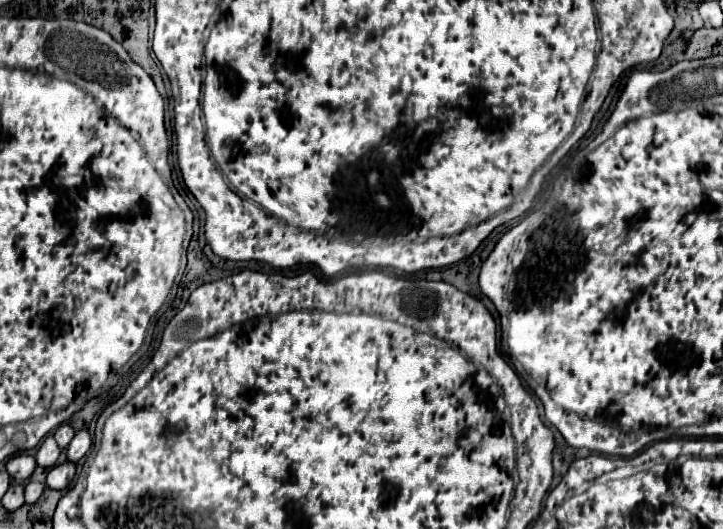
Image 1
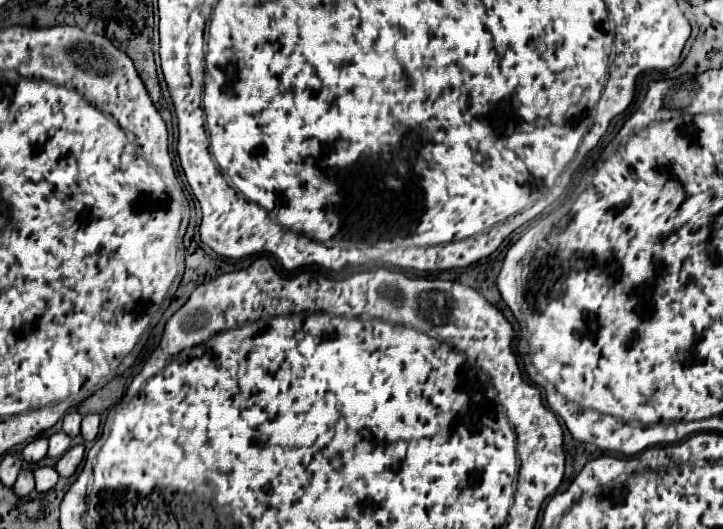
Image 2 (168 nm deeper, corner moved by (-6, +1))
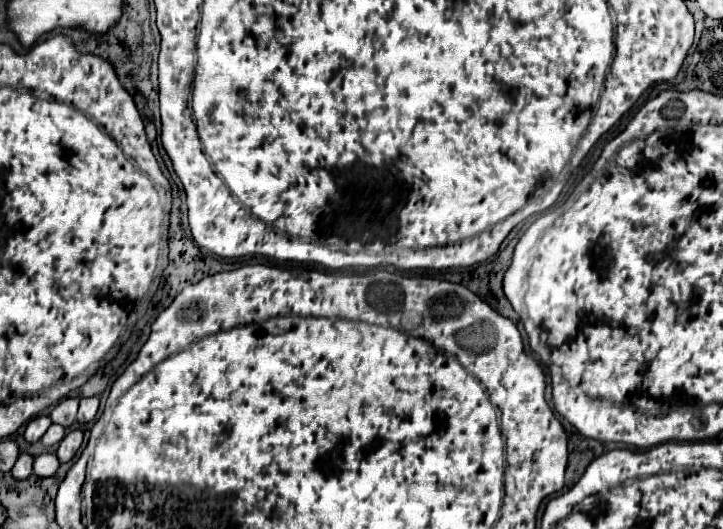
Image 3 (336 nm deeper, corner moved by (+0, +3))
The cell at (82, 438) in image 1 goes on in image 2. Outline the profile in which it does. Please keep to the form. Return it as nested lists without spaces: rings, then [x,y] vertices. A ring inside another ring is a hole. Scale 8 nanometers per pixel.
[[[87,414],[87,416],[83,416],[81,436],[85,438],[85,442],[95,440],[95,436],[97,436],[97,432],[99,432],[99,422],[101,422],[99,414]]]

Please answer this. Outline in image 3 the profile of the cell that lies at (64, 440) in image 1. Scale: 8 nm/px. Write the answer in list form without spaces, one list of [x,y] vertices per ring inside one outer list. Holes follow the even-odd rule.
[[[65,398],[65,400],[61,400],[61,402],[53,408],[53,412],[51,412],[51,420],[53,420],[55,424],[61,424],[61,426],[69,428],[69,426],[75,422],[77,404],[79,404],[77,398]]]

